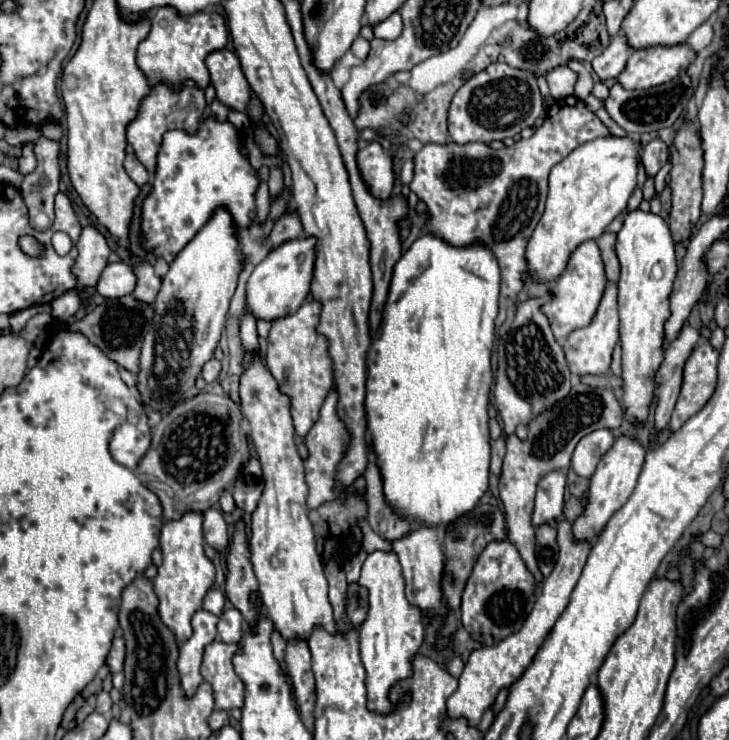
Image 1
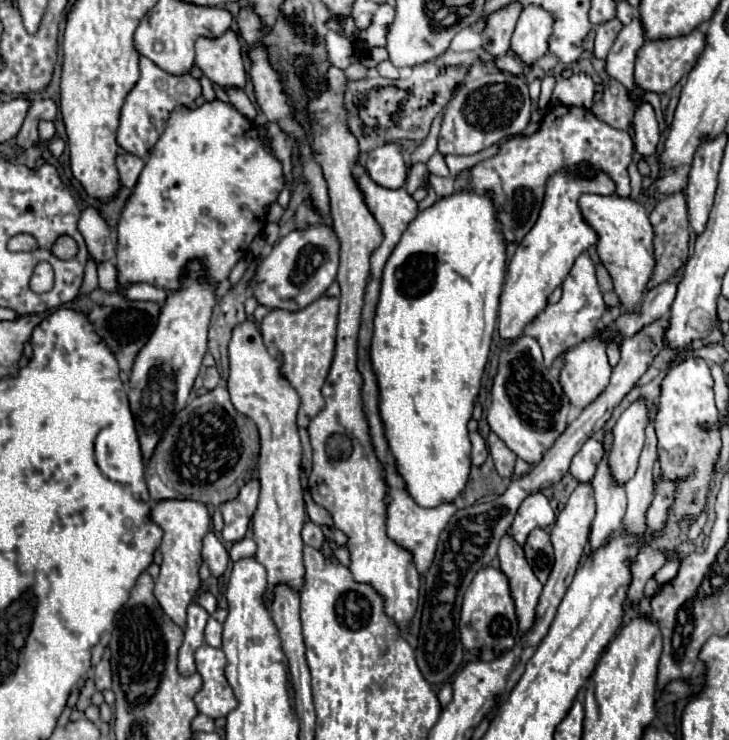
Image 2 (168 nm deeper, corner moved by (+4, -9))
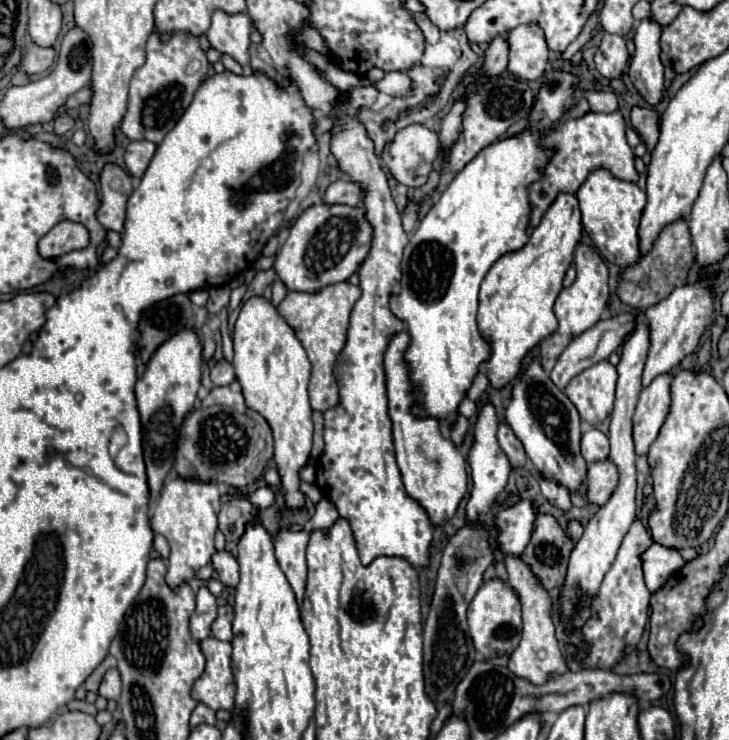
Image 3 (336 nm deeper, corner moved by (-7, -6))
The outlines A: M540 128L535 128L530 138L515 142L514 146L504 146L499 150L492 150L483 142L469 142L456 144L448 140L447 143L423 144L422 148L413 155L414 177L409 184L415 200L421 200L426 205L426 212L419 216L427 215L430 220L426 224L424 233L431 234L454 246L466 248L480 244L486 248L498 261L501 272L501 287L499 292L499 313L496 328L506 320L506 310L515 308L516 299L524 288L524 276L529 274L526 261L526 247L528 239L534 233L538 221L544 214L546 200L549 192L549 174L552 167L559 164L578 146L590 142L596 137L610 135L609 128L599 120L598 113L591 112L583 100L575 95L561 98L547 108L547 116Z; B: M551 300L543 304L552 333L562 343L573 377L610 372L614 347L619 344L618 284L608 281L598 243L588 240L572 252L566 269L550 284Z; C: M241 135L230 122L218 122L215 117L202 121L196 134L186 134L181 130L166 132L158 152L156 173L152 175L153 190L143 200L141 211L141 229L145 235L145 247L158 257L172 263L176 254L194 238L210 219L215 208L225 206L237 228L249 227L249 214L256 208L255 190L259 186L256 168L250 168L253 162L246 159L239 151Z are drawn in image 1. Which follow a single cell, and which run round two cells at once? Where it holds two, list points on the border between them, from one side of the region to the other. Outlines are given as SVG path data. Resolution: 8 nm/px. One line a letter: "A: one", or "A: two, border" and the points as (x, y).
A: one
B: two, border (609, 281), (604, 286), (601, 298), (589, 322), (574, 329), (562, 342)
C: one

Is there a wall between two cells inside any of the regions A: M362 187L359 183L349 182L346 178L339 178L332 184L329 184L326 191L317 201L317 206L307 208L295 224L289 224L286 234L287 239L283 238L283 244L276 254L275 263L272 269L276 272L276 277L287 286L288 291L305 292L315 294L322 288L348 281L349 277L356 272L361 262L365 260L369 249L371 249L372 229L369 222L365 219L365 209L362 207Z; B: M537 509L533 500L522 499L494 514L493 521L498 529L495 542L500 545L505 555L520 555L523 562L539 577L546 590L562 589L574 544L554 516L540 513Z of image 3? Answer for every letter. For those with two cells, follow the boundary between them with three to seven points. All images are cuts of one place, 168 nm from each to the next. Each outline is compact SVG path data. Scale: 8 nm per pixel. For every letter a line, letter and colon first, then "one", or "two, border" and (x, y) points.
A: two, border (320, 201), (330, 204), (361, 205)
B: two, border (540, 513), (535, 518), (530, 539), (520, 555)

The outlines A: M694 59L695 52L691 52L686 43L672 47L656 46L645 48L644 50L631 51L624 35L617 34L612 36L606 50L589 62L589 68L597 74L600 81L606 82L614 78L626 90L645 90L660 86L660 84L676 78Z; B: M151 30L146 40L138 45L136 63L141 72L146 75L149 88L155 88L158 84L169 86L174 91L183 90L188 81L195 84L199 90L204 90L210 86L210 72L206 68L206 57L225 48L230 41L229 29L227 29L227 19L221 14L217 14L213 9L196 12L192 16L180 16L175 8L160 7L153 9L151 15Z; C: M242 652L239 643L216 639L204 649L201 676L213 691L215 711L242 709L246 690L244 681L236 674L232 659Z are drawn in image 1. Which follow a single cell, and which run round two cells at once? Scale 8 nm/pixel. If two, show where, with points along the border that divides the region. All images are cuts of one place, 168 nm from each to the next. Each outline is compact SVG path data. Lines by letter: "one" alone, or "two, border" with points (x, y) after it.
A: two, border (631, 51), (624, 68), (616, 78)
B: one
C: one

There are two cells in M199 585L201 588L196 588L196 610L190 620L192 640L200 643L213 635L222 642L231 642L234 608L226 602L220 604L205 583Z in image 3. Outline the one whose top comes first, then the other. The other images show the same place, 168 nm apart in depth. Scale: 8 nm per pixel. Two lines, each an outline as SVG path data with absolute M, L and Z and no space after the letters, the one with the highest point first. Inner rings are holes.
M205 583L196 588L196 610L191 615L190 634L194 642L202 642L211 635L213 622L218 616L219 600L206 588Z
M228 603L219 604L218 616L213 622L211 635L222 642L231 642L233 638L232 621L234 618L234 608Z

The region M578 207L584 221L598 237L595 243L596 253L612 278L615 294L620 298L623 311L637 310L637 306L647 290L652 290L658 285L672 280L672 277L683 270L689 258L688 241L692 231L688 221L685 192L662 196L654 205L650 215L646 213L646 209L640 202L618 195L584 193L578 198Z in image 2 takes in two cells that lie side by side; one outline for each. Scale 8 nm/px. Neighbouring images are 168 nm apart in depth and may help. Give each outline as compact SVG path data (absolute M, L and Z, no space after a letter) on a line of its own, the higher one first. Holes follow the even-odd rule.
M685 192L675 195L662 196L654 205L650 215L652 224L654 262L652 275L646 285L647 290L652 290L658 285L672 280L672 277L681 273L688 257L688 241L691 234L691 227L688 221L688 210L686 208Z
M594 193L582 194L580 198L578 198L578 207L580 212L582 212L584 221L588 223L590 229L592 229L598 237L595 243L596 253L600 258L600 262L604 265L604 268L607 269L612 278L615 294L620 298L623 311L637 310L641 298L644 298L644 294L647 292L646 285L648 279L650 279L650 275L652 275L653 266L655 265L653 252L653 237L655 235L646 209L644 209L640 202L634 201L634 199L630 197Z

